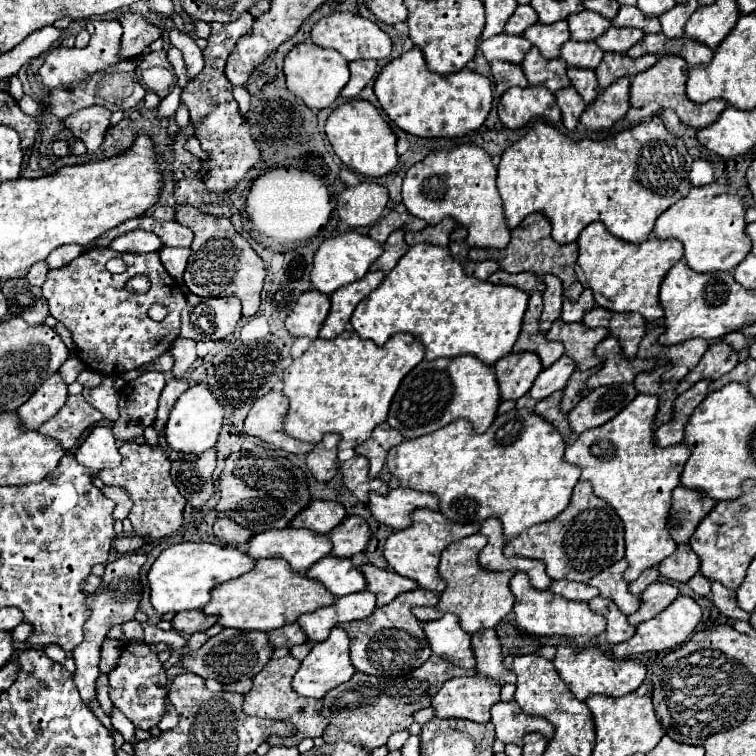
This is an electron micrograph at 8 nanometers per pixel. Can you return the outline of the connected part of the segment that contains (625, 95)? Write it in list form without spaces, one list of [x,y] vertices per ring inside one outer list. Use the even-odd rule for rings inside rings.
[[[620,77],[616,83],[606,87],[592,105],[586,107],[586,111],[580,117],[580,123],[592,131],[608,129],[618,119],[622,119],[628,109],[630,109],[630,79]]]

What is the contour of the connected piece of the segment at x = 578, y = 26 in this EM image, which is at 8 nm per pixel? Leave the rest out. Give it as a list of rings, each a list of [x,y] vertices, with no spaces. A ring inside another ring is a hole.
[[[584,9],[580,13],[570,15],[568,25],[570,25],[572,39],[576,39],[576,41],[594,41],[602,33],[606,33],[606,29],[610,27],[610,19],[602,17],[600,13]]]

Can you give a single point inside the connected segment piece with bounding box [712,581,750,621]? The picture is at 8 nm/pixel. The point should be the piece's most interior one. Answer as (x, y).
(724, 599)

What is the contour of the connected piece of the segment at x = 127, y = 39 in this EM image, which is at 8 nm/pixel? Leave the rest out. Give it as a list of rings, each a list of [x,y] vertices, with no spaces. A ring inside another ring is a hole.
[[[122,13],[116,19],[124,27],[122,43],[118,51],[118,57],[122,59],[136,59],[146,47],[161,36],[160,27],[146,21],[140,13]]]

